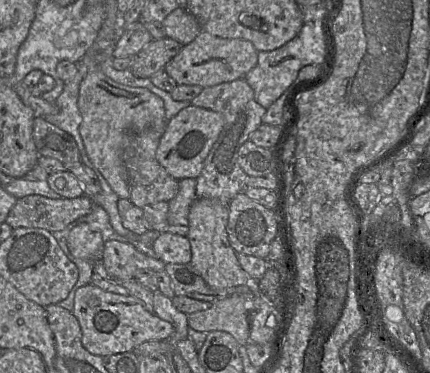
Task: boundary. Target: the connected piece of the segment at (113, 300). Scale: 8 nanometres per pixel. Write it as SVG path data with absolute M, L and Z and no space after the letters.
M92 283L76 290L73 314L81 327L82 345L101 357L131 352L146 341L167 340L174 332L171 323L149 312L138 298L108 292Z

